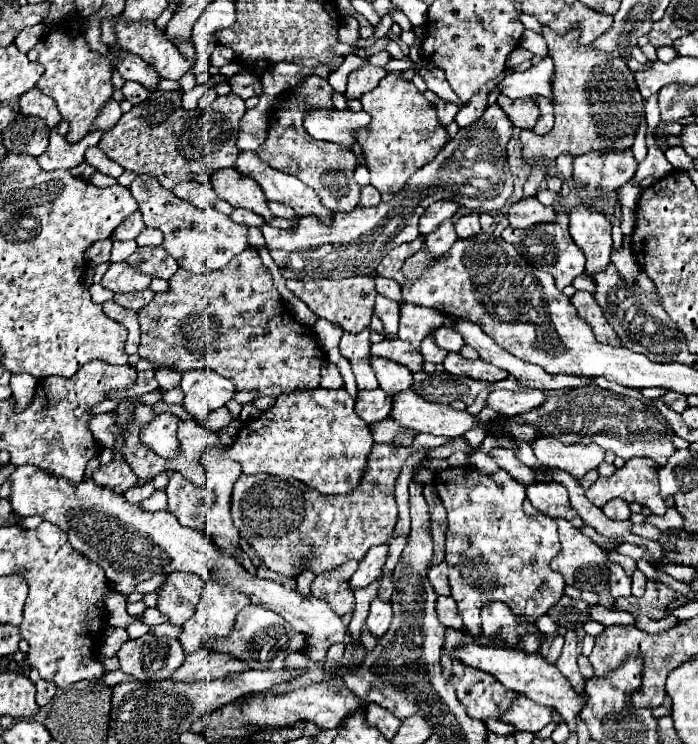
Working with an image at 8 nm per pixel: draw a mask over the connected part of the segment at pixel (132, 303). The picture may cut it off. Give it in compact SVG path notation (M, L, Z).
M142 290L142 292L128 292L128 294L114 294L114 302L120 304L122 308L130 308L130 310L140 310L142 306L146 306L150 300L154 298L152 290Z

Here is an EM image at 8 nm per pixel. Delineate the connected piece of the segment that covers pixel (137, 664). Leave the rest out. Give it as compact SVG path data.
M146 634L126 642L120 652L120 670L142 682L168 680L184 662L186 654L178 640Z

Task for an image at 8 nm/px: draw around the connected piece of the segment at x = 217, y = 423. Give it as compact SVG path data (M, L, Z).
M222 406L220 410L216 410L216 412L212 412L212 414L210 414L208 428L210 428L212 432L216 432L216 430L220 430L220 428L228 426L228 424L230 424L230 422L234 422L234 420L240 420L240 418L238 418L238 416L234 418L234 416L230 414L230 410L228 410L226 406Z

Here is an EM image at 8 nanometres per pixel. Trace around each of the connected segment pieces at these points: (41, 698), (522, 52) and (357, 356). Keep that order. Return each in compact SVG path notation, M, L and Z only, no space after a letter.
M34 668L30 672L30 680L36 684L36 702L38 702L38 706L46 706L56 694L56 684L42 680L40 674Z
M518 45L516 50L508 56L508 68L506 68L506 72L512 70L512 68L516 68L518 64L522 64L524 61L531 60L533 57L534 55L530 51Z
M364 330L362 334L350 334L344 332L340 340L340 354L350 362L352 372L356 376L358 388L376 388L376 376L370 370L370 330Z

